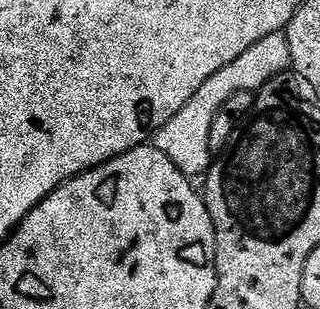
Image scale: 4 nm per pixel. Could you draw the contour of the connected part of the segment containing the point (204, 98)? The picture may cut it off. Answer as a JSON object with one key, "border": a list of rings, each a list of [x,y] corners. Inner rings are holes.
{"border":[[[287,32],[266,35],[266,39],[258,39],[258,43],[250,47],[250,51],[238,55],[234,63],[226,63],[226,67],[222,67],[218,75],[210,75],[210,79],[206,79],[206,83],[202,83],[202,87],[194,91],[194,99],[190,99],[190,103],[186,103],[186,107],[182,107],[182,111],[178,111],[174,119],[170,119],[170,123],[166,123],[156,132],[156,149],[162,151],[162,155],[166,155],[166,159],[170,159],[170,163],[174,163],[174,167],[178,167],[178,171],[182,171],[188,178],[203,178],[210,168],[208,136],[210,123],[214,123],[214,115],[218,115],[221,109],[227,106],[230,95],[255,94],[279,73],[289,72],[291,64]]]}

